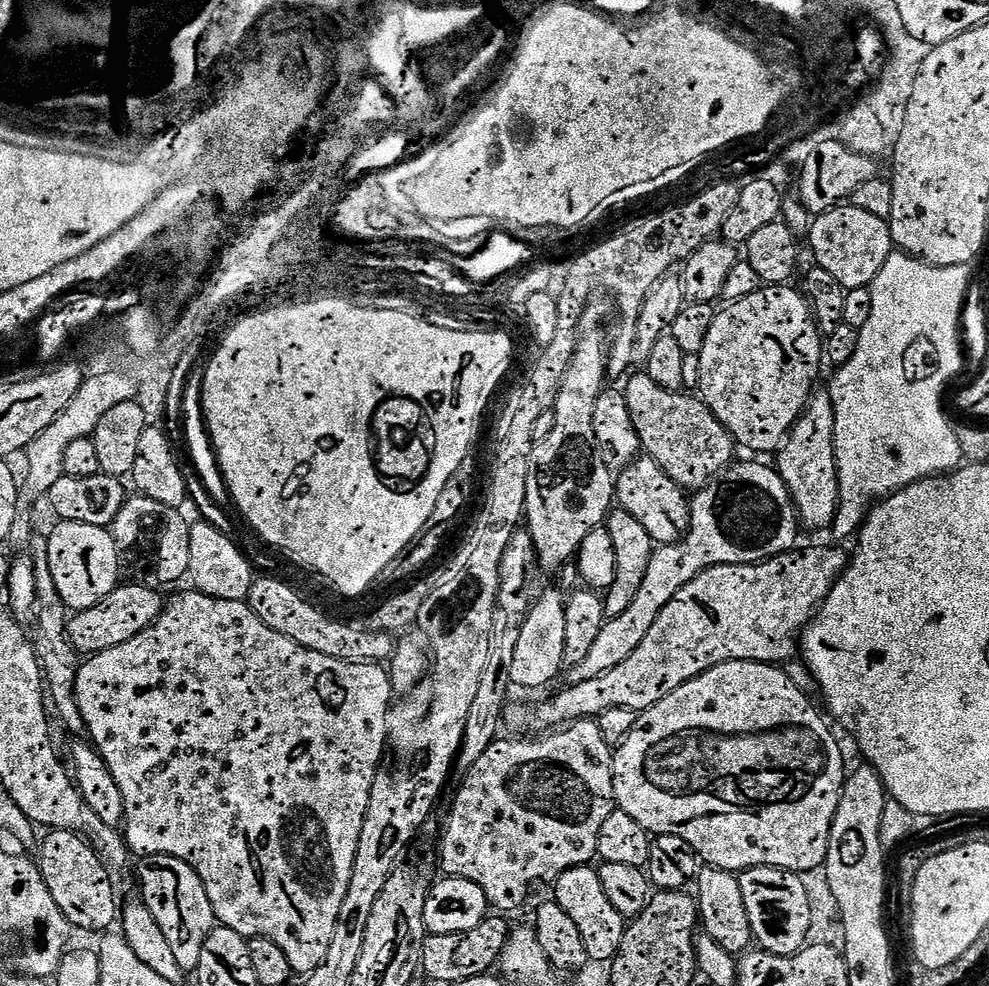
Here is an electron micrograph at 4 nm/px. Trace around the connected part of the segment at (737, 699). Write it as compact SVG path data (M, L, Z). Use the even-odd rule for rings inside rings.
M731 660L728 663L716 664L710 670L701 675L696 676L688 683L684 683L678 690L672 691L669 695L658 702L655 706L650 707L647 711L641 713L638 717L637 724L631 730L629 736L623 743L615 749L612 758L612 773L614 774L614 784L616 786L616 802L619 811L630 814L630 818L634 818L647 830L649 834L656 836L677 836L678 838L686 838L686 842L690 842L690 846L694 846L694 850L700 855L701 861L705 865L713 868L721 868L727 872L735 872L737 874L748 871L749 868L770 868L778 865L784 872L795 872L797 874L809 874L815 868L823 869L828 858L828 849L832 847L832 827L836 821L836 811L840 805L840 799L844 793L844 784L848 777L848 769L844 762L844 752L829 724L825 718L818 712L813 702L808 698L807 694L784 672L785 669L777 665L755 663L752 660Z

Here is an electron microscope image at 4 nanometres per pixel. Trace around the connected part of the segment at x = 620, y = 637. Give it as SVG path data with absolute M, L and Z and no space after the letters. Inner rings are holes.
M738 464L729 467L719 482L709 483L691 497L692 526L687 536L676 544L659 545L653 551L646 578L634 602L618 618L601 623L598 638L594 638L590 650L567 669L568 684L598 678L614 670L614 666L622 666L642 646L642 638L650 634L650 626L654 626L658 614L674 594L708 568L719 564L761 564L797 547L796 539L802 533L800 513L779 471L764 464Z

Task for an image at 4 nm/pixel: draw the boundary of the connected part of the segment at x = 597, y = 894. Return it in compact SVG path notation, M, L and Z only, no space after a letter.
M581 866L566 870L554 881L556 895L554 901L574 920L589 952L589 961L605 960L611 962L622 946L626 927L626 917L614 910L614 902L606 896L599 871L592 866Z

